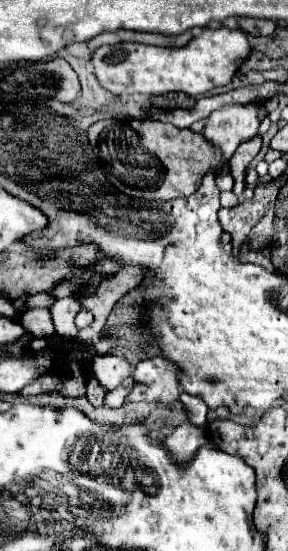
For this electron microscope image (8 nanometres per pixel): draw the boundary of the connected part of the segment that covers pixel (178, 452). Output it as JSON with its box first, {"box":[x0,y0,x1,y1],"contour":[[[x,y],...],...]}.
{"box":[164,422,206,462],"contour":[[[182,422],[174,430],[174,434],[164,440],[166,448],[172,452],[174,458],[178,458],[178,462],[190,460],[190,456],[194,456],[198,446],[202,446],[202,442],[206,442],[206,428],[194,426],[190,422]]]}

